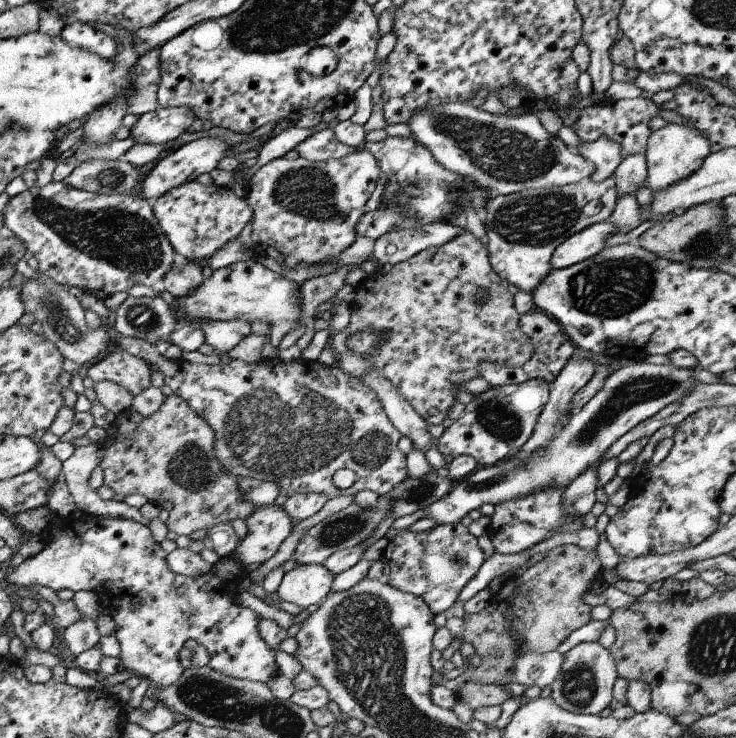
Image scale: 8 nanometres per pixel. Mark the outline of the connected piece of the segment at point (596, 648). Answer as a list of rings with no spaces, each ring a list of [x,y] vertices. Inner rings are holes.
[[[598,641],[577,643],[562,654],[559,672],[549,685],[549,698],[559,708],[573,714],[598,715],[612,698],[612,686],[618,677],[615,661]]]

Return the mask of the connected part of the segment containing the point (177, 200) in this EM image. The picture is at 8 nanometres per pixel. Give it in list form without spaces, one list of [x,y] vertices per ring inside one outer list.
[[[184,182],[168,190],[153,202],[152,213],[171,248],[187,261],[203,264],[228,240],[238,236],[252,218],[252,210],[244,198],[237,197],[227,186],[203,186],[199,182]]]

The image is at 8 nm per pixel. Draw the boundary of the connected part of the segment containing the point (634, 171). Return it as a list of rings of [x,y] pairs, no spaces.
[[[631,155],[621,160],[612,172],[616,198],[633,195],[645,186],[646,160],[643,155]]]

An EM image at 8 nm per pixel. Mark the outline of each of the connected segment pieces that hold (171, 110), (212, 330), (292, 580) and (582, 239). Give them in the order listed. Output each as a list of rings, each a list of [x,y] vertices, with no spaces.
[[[160,107],[139,115],[129,137],[140,145],[165,145],[183,135],[194,118],[194,112],[183,107]]]
[[[242,320],[207,321],[197,324],[202,330],[204,342],[214,348],[213,354],[227,356],[230,348],[233,348],[251,330],[249,323]]]
[[[322,563],[295,565],[284,572],[276,593],[281,602],[289,609],[305,609],[309,604],[317,604],[330,592],[334,574]]]
[[[609,220],[592,224],[582,231],[570,234],[550,256],[551,269],[564,269],[586,258],[591,258],[603,248],[607,234],[617,233],[614,224]]]

